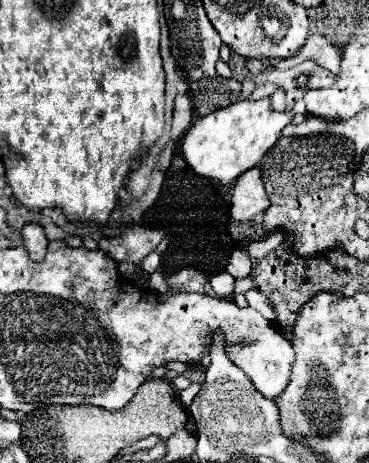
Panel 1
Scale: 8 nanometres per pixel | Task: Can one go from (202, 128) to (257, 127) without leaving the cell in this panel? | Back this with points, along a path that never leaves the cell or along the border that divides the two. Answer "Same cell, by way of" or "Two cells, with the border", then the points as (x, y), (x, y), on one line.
Same cell, by way of (248, 136)

